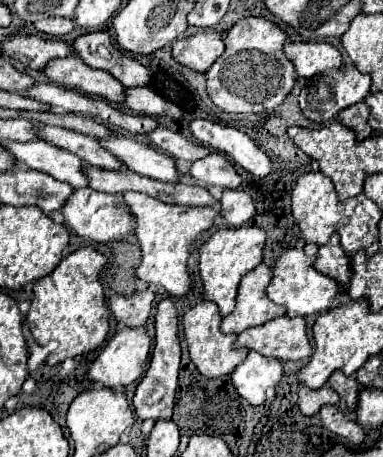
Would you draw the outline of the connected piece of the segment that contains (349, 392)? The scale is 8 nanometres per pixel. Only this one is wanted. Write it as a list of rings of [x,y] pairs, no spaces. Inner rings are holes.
[[[333,372],[333,376],[327,382],[347,404],[347,410],[355,410],[359,402],[359,390],[361,384],[357,384],[355,376],[343,376],[343,372]]]

